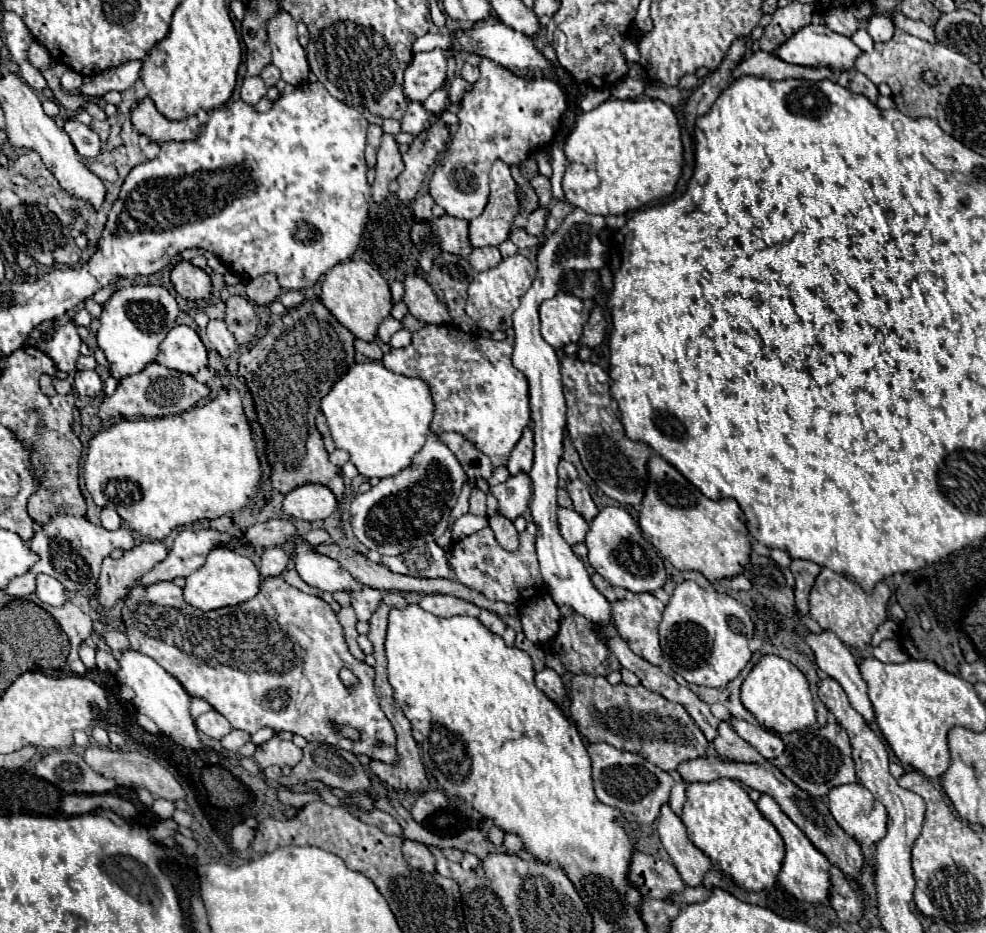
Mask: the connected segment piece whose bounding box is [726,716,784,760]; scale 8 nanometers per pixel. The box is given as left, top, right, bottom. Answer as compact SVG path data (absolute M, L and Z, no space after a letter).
M728 716L726 720L732 724L734 732L742 740L746 740L750 746L754 746L766 760L774 760L778 754L782 754L784 742L774 732L768 732L768 730L764 730L760 726L752 726L750 722L734 718L734 716Z

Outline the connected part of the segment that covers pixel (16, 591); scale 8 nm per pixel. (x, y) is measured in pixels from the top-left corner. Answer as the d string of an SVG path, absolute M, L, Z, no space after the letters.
M26 572L26 574L14 578L14 580L2 590L2 594L8 594L8 596L12 596L12 598L28 598L28 596L34 592L34 578L36 578L34 574Z

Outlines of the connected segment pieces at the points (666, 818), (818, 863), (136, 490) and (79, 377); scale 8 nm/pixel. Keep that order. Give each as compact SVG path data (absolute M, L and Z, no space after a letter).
M668 804L662 806L658 816L658 834L660 842L672 858L674 868L682 876L684 884L700 886L702 876L712 868L710 860L698 850L686 836L686 828L682 820L672 812Z
M762 794L760 800L756 802L758 810L762 812L762 816L778 830L778 834L782 836L784 840L784 846L786 846L786 856L784 856L784 862L782 862L782 868L778 872L778 882L782 886L786 886L786 890L790 890L790 894L794 894L794 898L802 898L804 902L820 902L820 904L826 904L826 886L830 886L830 876L828 876L828 870L830 870L830 862L824 854L820 854L812 842L804 836L804 832L780 810L778 802L768 796L768 794Z
M234 386L222 388L212 400L186 412L164 418L122 420L112 424L88 444L84 462L84 482L98 506L114 508L122 520L148 540L164 540L176 526L196 520L214 520L232 514L248 504L260 490L260 460L252 426L244 414L242 398Z
M78 370L74 376L74 388L78 394L96 396L102 390L102 382L94 370Z

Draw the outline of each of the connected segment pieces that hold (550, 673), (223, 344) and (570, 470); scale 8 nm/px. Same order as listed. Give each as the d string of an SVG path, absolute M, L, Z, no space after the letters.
M544 668L544 670L536 672L534 682L554 702L558 702L558 700L562 700L566 696L566 688L564 688L560 676L554 670L550 670L550 668Z
M210 320L206 334L208 334L212 346L218 350L220 356L228 358L238 350L238 342L234 342L234 334L230 334L224 320Z
M560 460L560 464L558 464L558 476L562 480L574 480L574 478L578 478L578 472L576 472L576 468L570 462Z

